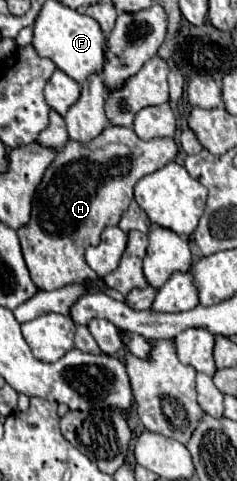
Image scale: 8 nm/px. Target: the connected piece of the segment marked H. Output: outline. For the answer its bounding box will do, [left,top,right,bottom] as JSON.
[19,126,179,290]

